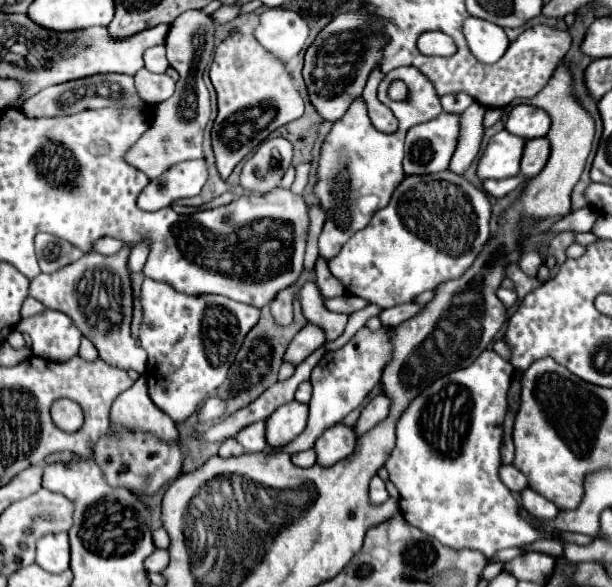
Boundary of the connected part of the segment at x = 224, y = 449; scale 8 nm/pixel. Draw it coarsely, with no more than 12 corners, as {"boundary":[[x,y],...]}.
{"boundary":[[226,439],[218,453],[222,457],[232,457],[244,453],[236,439]]}

